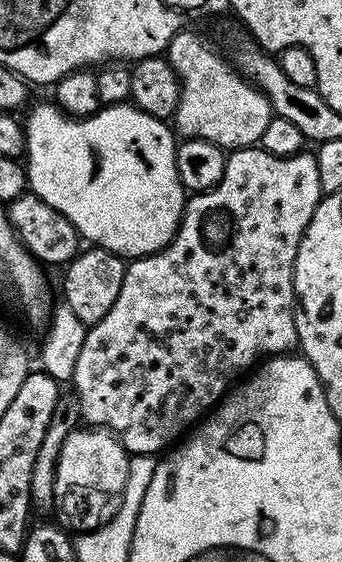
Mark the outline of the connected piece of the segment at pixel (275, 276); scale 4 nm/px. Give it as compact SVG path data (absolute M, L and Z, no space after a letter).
M260 145L230 150L219 185L215 185L209 191L190 194L186 198L185 212L181 214L181 224L178 225L173 240L162 251L156 251L153 255L145 255L142 259L132 260L126 266L123 286L119 289L119 298L116 299L115 305L111 305L111 309L107 313L107 317L103 317L103 321L94 323L88 328L71 380L72 390L81 406L81 418L90 428L111 432L125 446L130 456L156 456L157 451L164 452L166 449L172 448L198 420L208 416L222 402L226 392L254 364L266 357L276 357L292 352L298 346L295 317L293 316L295 310L293 266L295 265L295 257L299 253L299 244L303 233L323 198L323 192L319 185L319 165L316 154L309 152L308 155L307 152L308 150L302 149L295 155L279 157L267 153Z

